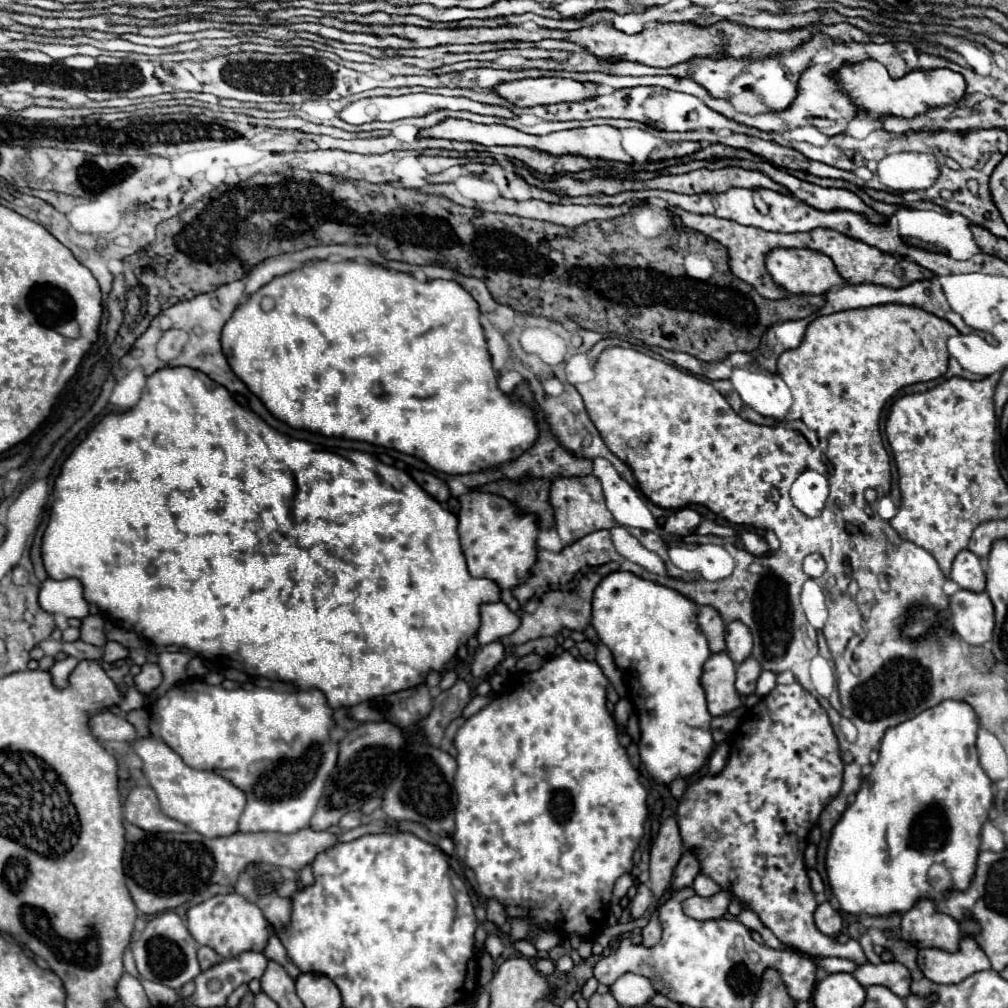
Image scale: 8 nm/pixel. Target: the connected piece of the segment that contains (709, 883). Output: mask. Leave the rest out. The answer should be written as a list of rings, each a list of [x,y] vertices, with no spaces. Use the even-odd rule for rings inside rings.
[[[703,873],[695,877],[693,889],[695,889],[695,893],[701,897],[711,897],[711,895],[715,895],[715,893],[721,891],[721,887],[719,887],[713,879],[709,879],[707,875],[703,875]]]

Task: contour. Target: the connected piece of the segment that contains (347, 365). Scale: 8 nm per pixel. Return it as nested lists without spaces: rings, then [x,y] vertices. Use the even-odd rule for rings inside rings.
[[[323,259],[323,261],[303,265],[281,277],[275,277],[273,281],[263,285],[259,291],[249,295],[247,301],[241,303],[231,315],[231,319],[225,323],[221,343],[223,343],[223,351],[235,375],[263,401],[263,405],[279,421],[295,429],[321,431],[327,437],[343,437],[343,439],[365,441],[365,443],[381,445],[387,449],[395,449],[395,451],[413,455],[421,461],[427,461],[429,467],[433,467],[435,471],[449,473],[449,475],[465,475],[465,473],[497,469],[505,463],[519,459],[525,451],[529,451],[535,445],[539,437],[533,409],[521,403],[517,395],[503,393],[497,385],[497,373],[491,363],[491,355],[487,349],[487,339],[485,339],[479,315],[481,311],[479,311],[477,301],[455,281],[443,281],[443,279],[417,281],[409,273],[391,271],[373,263],[367,263],[367,265],[357,263],[357,261],[331,263]]]

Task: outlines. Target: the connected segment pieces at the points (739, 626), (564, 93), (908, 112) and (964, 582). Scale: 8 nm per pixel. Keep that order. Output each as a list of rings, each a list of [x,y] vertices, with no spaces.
[[[731,621],[727,625],[727,651],[733,655],[735,663],[743,663],[753,649],[753,637],[745,623]]]
[[[539,77],[539,79],[521,79],[507,81],[495,87],[499,95],[509,99],[519,107],[547,105],[547,103],[579,103],[585,99],[597,97],[597,83],[575,81],[561,77]]]
[[[863,59],[857,63],[843,63],[837,71],[829,75],[837,89],[849,95],[849,99],[857,105],[857,117],[879,123],[883,117],[903,117],[911,119],[921,113],[927,113],[935,107],[945,107],[961,101],[965,97],[965,77],[951,69],[913,69],[907,71],[901,79],[893,79],[887,73],[887,67],[875,59]]]
[[[963,549],[955,561],[953,561],[953,571],[951,579],[961,587],[969,591],[983,591],[985,589],[985,573],[981,569],[979,557],[971,553],[969,549]]]

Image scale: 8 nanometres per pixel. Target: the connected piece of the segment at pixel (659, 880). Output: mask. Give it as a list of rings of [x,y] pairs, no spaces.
[[[667,817],[659,829],[655,845],[651,849],[651,879],[649,887],[655,897],[661,897],[673,879],[673,869],[683,853],[683,841],[679,835],[679,825],[675,817]]]

